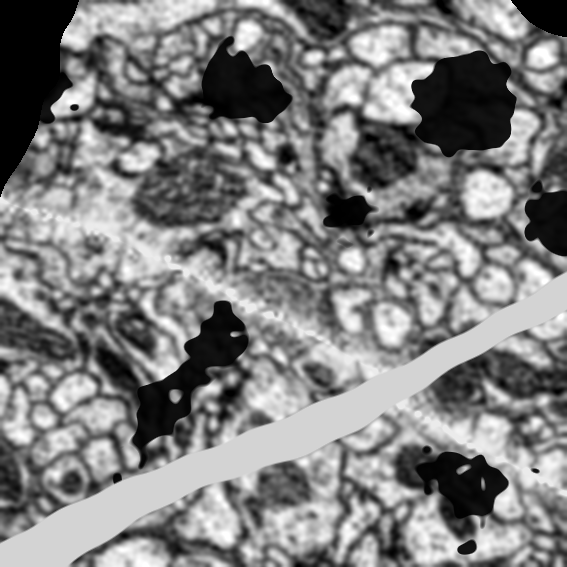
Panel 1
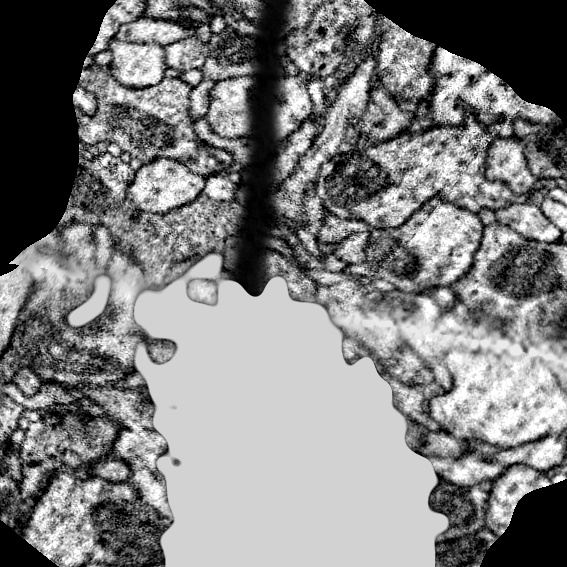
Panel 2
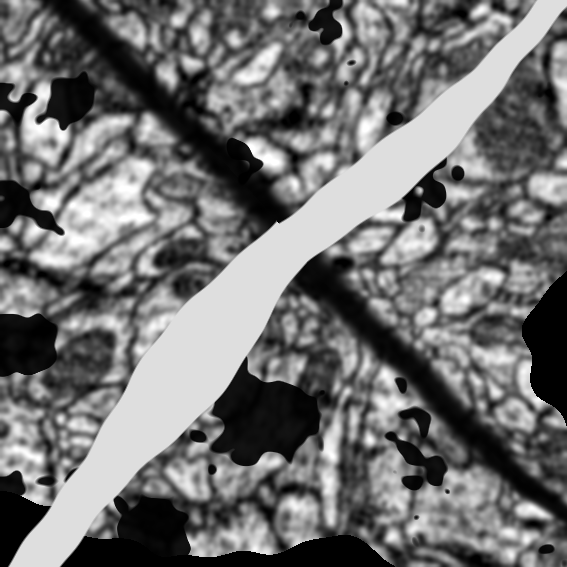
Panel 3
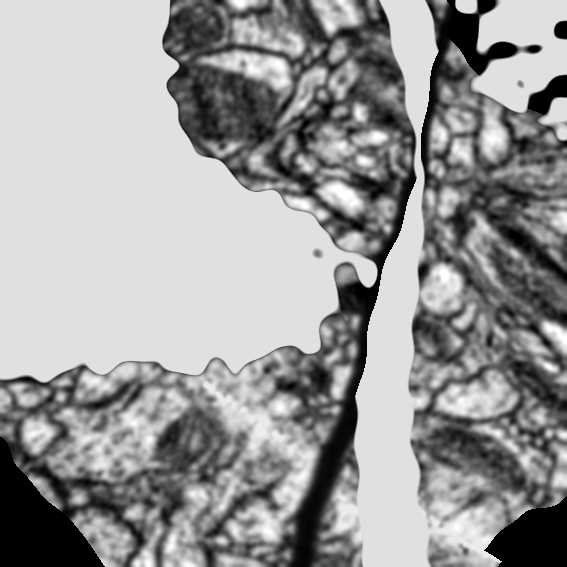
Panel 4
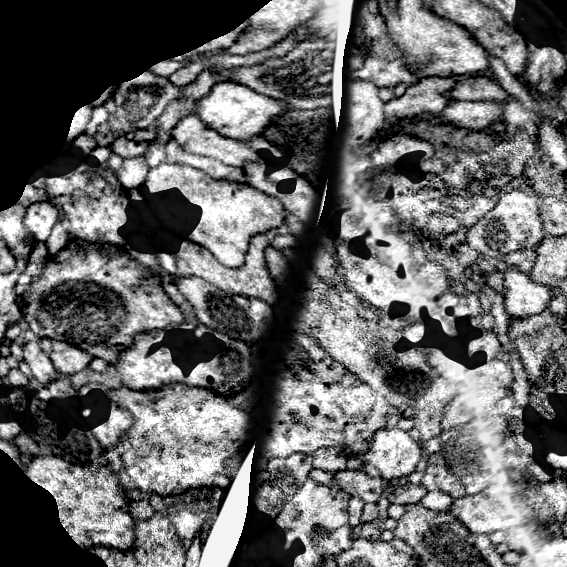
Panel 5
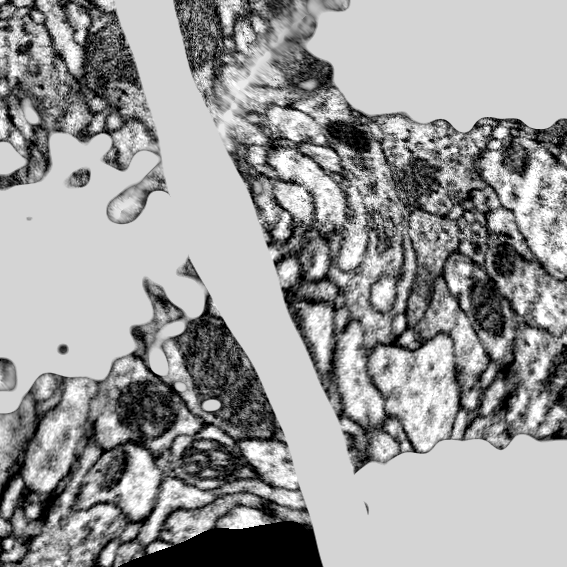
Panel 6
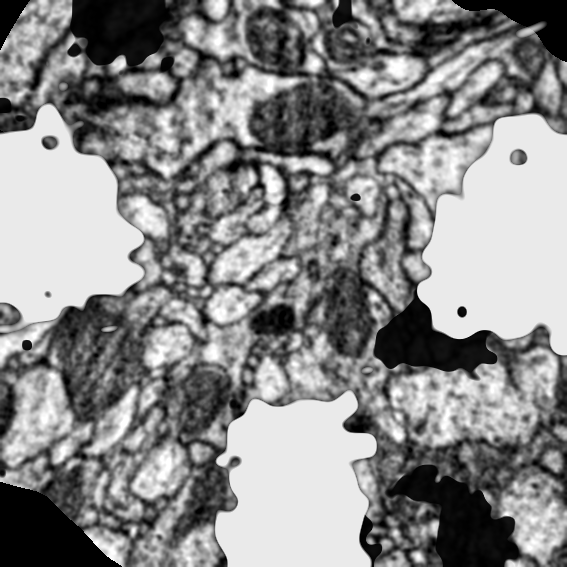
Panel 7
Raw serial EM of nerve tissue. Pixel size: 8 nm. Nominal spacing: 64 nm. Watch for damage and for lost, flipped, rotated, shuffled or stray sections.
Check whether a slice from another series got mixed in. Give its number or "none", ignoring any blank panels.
1

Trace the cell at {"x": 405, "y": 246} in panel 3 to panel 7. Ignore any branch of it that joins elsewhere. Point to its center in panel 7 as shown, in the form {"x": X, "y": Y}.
{"x": 170, "y": 343}

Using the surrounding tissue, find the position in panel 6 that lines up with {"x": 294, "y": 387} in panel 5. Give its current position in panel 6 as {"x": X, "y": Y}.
{"x": 430, "y": 168}

